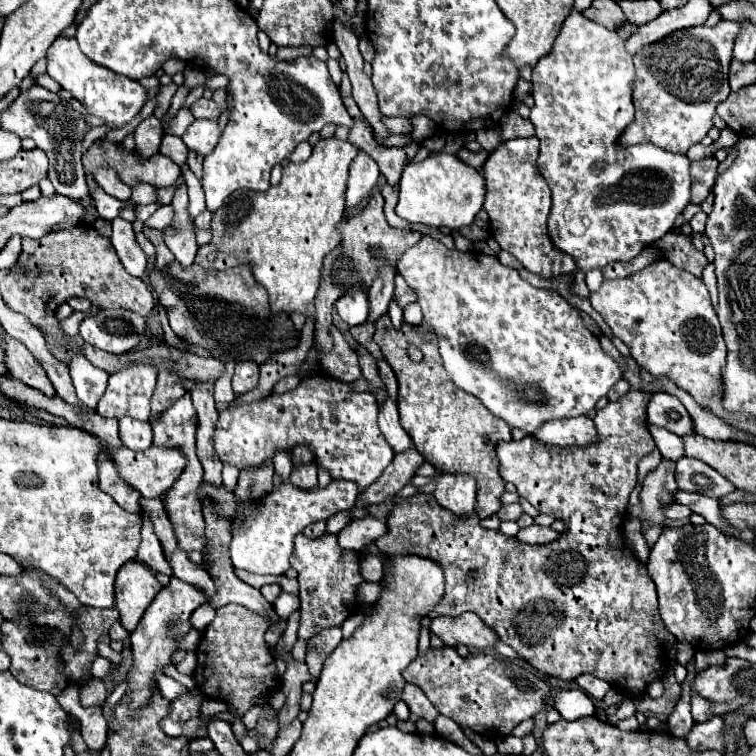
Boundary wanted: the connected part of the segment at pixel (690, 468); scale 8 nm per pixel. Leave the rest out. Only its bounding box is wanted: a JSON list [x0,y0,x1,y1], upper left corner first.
[676,456,736,498]

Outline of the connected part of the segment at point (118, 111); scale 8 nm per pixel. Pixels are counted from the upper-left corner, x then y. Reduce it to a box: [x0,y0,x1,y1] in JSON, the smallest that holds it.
[46,36,146,128]

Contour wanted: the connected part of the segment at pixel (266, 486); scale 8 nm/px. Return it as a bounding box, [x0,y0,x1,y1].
[234,464,272,500]

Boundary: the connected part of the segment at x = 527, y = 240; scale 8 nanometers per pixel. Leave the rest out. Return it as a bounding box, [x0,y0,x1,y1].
[482,136,590,299]

